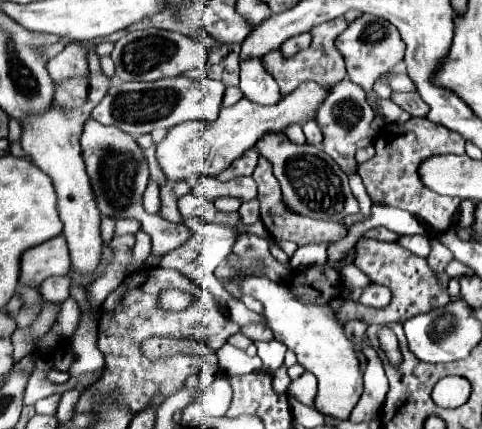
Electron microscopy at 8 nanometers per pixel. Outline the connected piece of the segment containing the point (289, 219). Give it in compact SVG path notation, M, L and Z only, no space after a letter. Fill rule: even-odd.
M259 157L259 165L253 173L253 179L259 187L259 209L261 209L261 221L267 227L267 231L271 233L273 241L293 241L297 245L309 245L309 243L321 243L321 241L339 241L339 237L343 237L347 233L345 227L341 227L339 223L333 221L317 221L311 217L303 217L303 215L293 215L291 211L285 209L285 203L281 199L281 189L279 183L271 171L271 163L265 161L263 157Z

